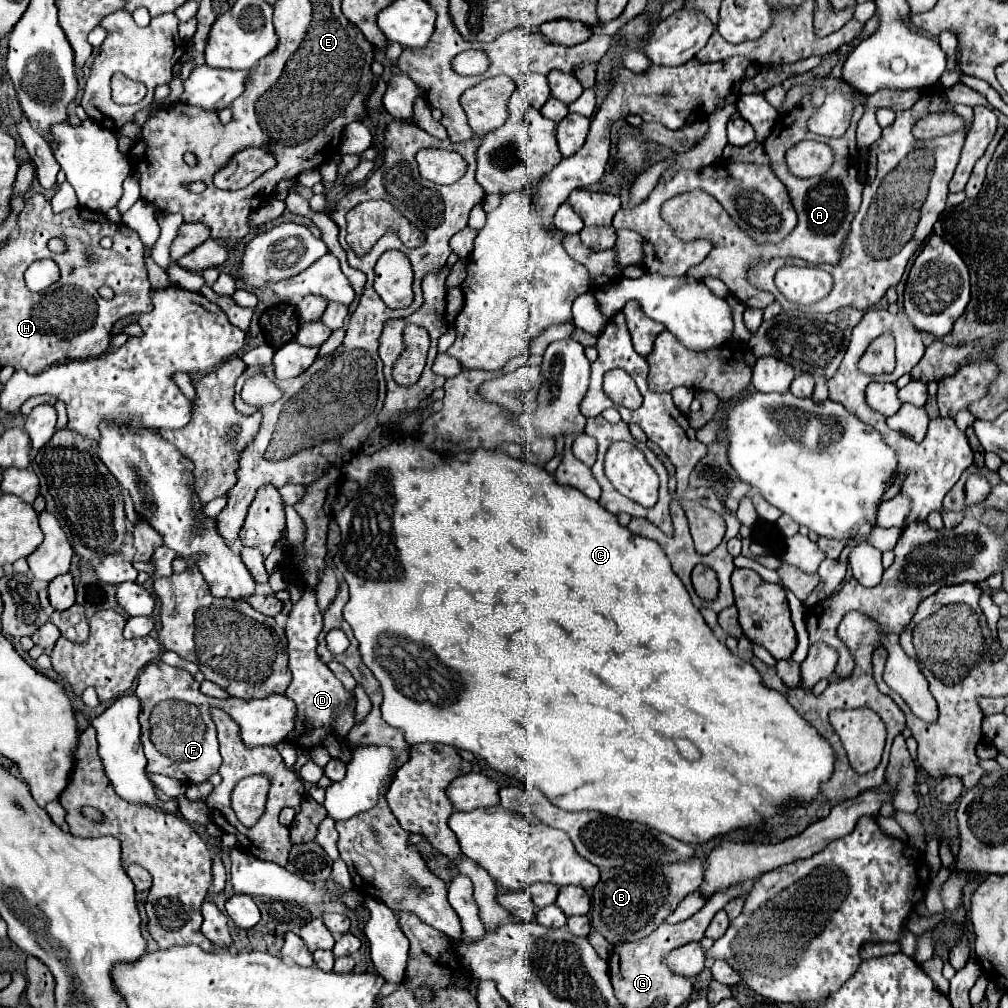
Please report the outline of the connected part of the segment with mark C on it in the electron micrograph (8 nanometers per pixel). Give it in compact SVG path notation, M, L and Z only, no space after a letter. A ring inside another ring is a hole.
M407 434L399 440L395 440L393 444L377 450L375 454L371 456L363 456L363 454L355 454L345 466L343 466L343 476L345 478L351 478L351 480L357 480L359 482L359 492L355 498L351 498L347 502L347 506L343 506L339 512L333 514L333 520L337 522L339 530L341 530L341 542L339 542L339 550L333 558L333 564L337 568L337 572L341 574L341 578L349 584L349 602L343 610L343 618L351 624L353 628L353 634L355 638L359 640L359 652L361 652L361 658L365 662L365 666L373 672L373 676L379 680L381 684L381 690L383 690L383 704L381 704L381 714L383 714L383 720L389 724L389 726L395 726L395 728L401 728L405 730L405 742L407 742L407 752L413 750L413 746L417 744L425 744L425 742L441 742L441 744L449 744L449 746L457 746L461 750L469 750L473 752L477 758L483 758L493 770L501 772L501 774L507 774L507 776L513 776L521 782L527 782L529 780L529 774L533 774L533 784L561 810L597 810L597 812L603 812L603 814L609 814L609 816L617 816L621 820L629 820L629 822L639 822L639 824L645 824L649 828L655 828L655 830L661 830L677 840L683 840L683 842L689 842L689 844L703 844L719 834L725 834L725 832L731 832L735 828L741 828L741 826L749 826L749 824L757 824L761 820L765 820L769 814L775 814L777 812L777 806L785 804L787 800L799 800L799 802L807 802L811 796L817 794L819 790L819 784L825 782L825 778L829 778L829 774L833 772L833 762L835 762L835 754L833 754L833 748L829 746L829 742L825 742L825 738L821 738L813 726L809 726L791 706L789 702L785 702L785 698L769 688L765 688L761 684L761 676L757 674L757 670L749 664L749 668L745 668L745 662L735 658L725 644L721 644L711 628L705 624L701 612L691 604L691 598L683 586L683 582L677 578L677 574L673 574L671 566L669 566L669 560L665 558L665 552L661 550L661 546L649 538L643 538L643 536L637 536L637 534L631 534L627 528L623 528L617 520L615 514L609 514L605 508L599 506L599 502L587 498L585 494L581 494L577 488L571 488L571 486L561 486L555 482L555 478L531 464L531 462L525 462L525 460L517 460L517 458L511 458L507 456L505 452L501 450L473 450L473 452L459 452L459 454L453 454L453 456L441 456L439 452L435 450L429 450L429 448L423 448L421 440L415 436L415 434ZM671 738L689 738L701 752L701 758L699 762L687 762L685 758L679 756L675 744L671 742Z

